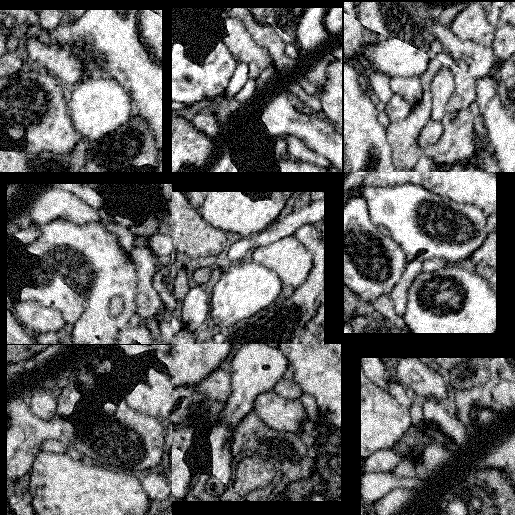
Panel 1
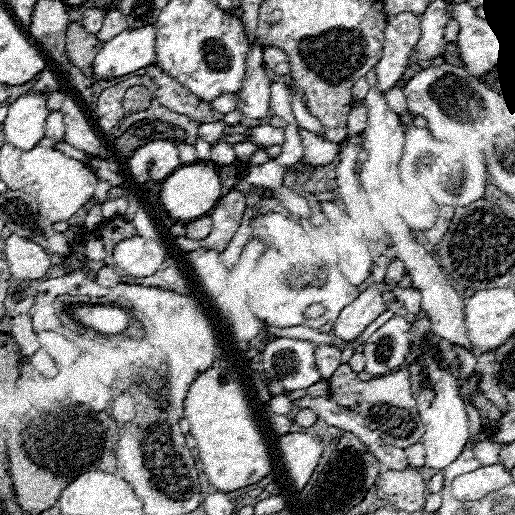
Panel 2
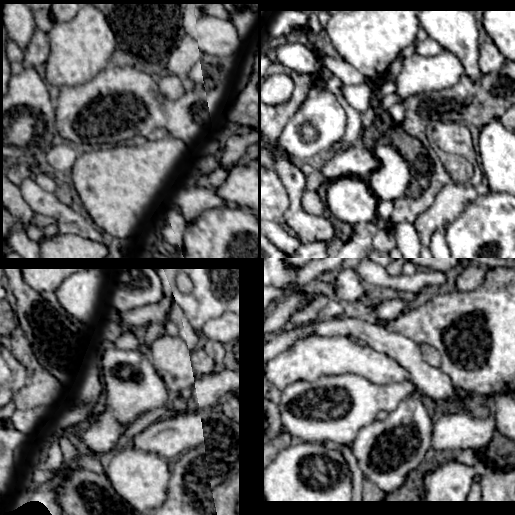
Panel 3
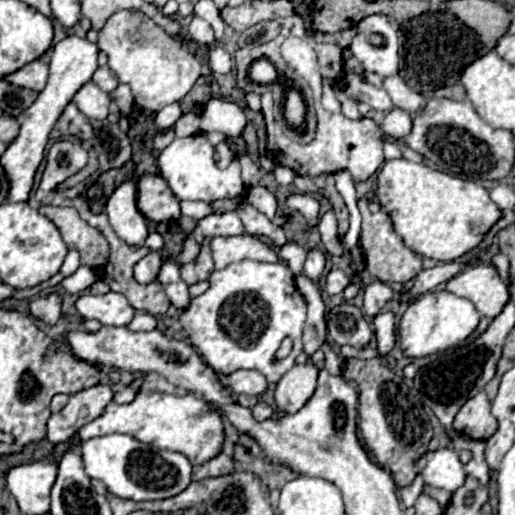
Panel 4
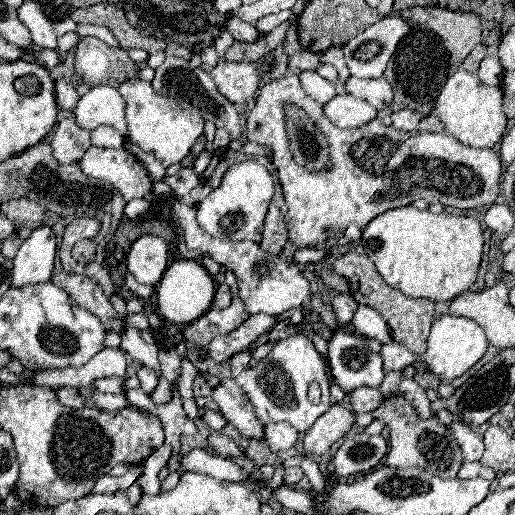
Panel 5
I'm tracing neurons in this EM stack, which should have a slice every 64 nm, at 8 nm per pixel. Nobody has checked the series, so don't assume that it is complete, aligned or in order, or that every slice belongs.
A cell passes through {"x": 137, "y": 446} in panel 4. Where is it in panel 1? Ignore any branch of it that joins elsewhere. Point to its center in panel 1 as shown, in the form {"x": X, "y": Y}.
{"x": 425, "y": 225}

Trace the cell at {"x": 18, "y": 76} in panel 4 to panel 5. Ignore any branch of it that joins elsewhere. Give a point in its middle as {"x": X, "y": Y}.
{"x": 70, "y": 141}

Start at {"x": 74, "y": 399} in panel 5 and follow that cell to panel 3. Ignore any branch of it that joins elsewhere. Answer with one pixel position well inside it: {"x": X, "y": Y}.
{"x": 475, "y": 276}

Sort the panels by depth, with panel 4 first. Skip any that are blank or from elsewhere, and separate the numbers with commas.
4, 1, 3, 2, 5

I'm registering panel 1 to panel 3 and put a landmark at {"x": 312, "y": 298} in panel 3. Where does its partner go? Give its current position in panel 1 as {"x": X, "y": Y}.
{"x": 313, "y": 135}

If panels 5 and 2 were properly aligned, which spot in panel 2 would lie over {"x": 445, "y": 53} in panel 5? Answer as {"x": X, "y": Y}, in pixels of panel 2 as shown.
{"x": 57, "y": 463}

